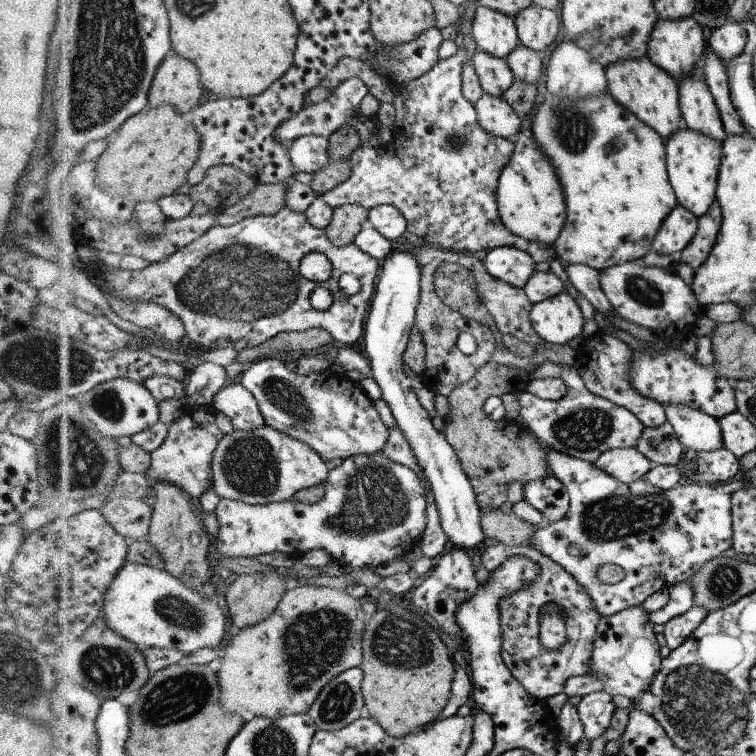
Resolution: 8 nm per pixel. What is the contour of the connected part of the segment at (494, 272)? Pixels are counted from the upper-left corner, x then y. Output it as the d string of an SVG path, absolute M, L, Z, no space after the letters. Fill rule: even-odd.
M496 247L482 260L484 268L494 277L523 289L535 274L534 259L516 247Z

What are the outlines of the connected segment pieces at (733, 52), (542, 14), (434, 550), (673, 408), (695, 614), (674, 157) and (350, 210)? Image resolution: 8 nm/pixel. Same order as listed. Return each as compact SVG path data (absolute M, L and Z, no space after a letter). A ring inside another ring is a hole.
M727 22L722 27L718 27L708 40L712 52L717 55L730 67L732 58L740 56L744 52L747 43L747 32L743 24Z
M532 5L516 14L515 25L518 27L520 42L536 52L544 53L554 44L560 32L560 18L556 12L542 6Z
M430 492L429 495L426 493L424 496L427 500L427 525L420 539L420 546L422 553L432 559L436 558L436 556L440 556L440 554L444 552L448 538L446 533L442 530L438 508L436 508L436 502L432 492Z
M670 404L666 413L667 421L686 450L713 451L724 447L718 419L682 404Z
M692 607L688 612L673 618L664 626L664 636L671 651L679 648L706 620L708 611L704 607Z
M688 126L676 130L667 142L667 171L671 175L672 188L676 192L676 198L680 206L687 207L692 214L704 216L711 206L718 200L719 169L722 168L723 141L720 138L712 138L711 135L702 134L698 130L692 130Z
M347 204L334 210L334 220L325 230L336 246L348 246L368 224L368 211L359 204Z

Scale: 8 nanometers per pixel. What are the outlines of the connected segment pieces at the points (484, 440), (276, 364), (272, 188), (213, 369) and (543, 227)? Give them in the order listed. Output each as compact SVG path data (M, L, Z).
M546 344L540 350L536 350L536 354L530 359L508 352L504 370L504 360L500 360L502 354L502 350L496 350L496 354L492 355L470 381L456 386L447 396L450 411L446 415L446 425L442 430L474 487L482 514L498 510L507 501L507 487L510 482L521 482L525 485L550 474L546 450L543 444L536 442L537 437L524 425L492 420L483 410L484 403L492 396L500 397L508 392L526 390L527 384L533 378L534 370L542 366L546 360L554 364L573 366L577 357L575 350L569 345Z
M263 357L246 367L242 373L241 383L259 399L268 425L277 428L280 432L287 432L297 439L303 439L316 451L316 454L320 455L320 458L324 458L324 462L335 462L336 464L346 458L360 456L360 454L362 456L376 454L382 450L388 440L389 430L382 422L374 400L361 386L361 382L348 378L344 373L328 370L317 377L304 376L298 372L292 372L288 368L288 362L284 363L274 357Z
M259 184L258 188L248 196L248 200L239 202L220 214L220 224L225 227L236 226L248 218L255 216L280 214L286 207L288 186L282 184Z
M199 363L192 367L187 379L186 397L192 407L213 408L214 398L228 384L224 366Z
M520 130L514 141L514 156L499 177L500 218L507 225L508 230L513 231L520 238L553 246L567 222L566 195L560 186L558 171L552 166L548 155L540 150L538 142L532 138L532 135L525 136Z

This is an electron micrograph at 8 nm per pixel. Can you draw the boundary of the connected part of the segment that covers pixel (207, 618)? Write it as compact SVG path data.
M128 562L120 570L119 576L115 578L111 589L108 590L103 615L116 634L136 642L143 651L152 647L160 647L178 649L192 654L203 648L223 649L222 640L228 632L228 618L218 601L206 598L201 591L184 584L178 576L170 574L166 569L142 563Z

